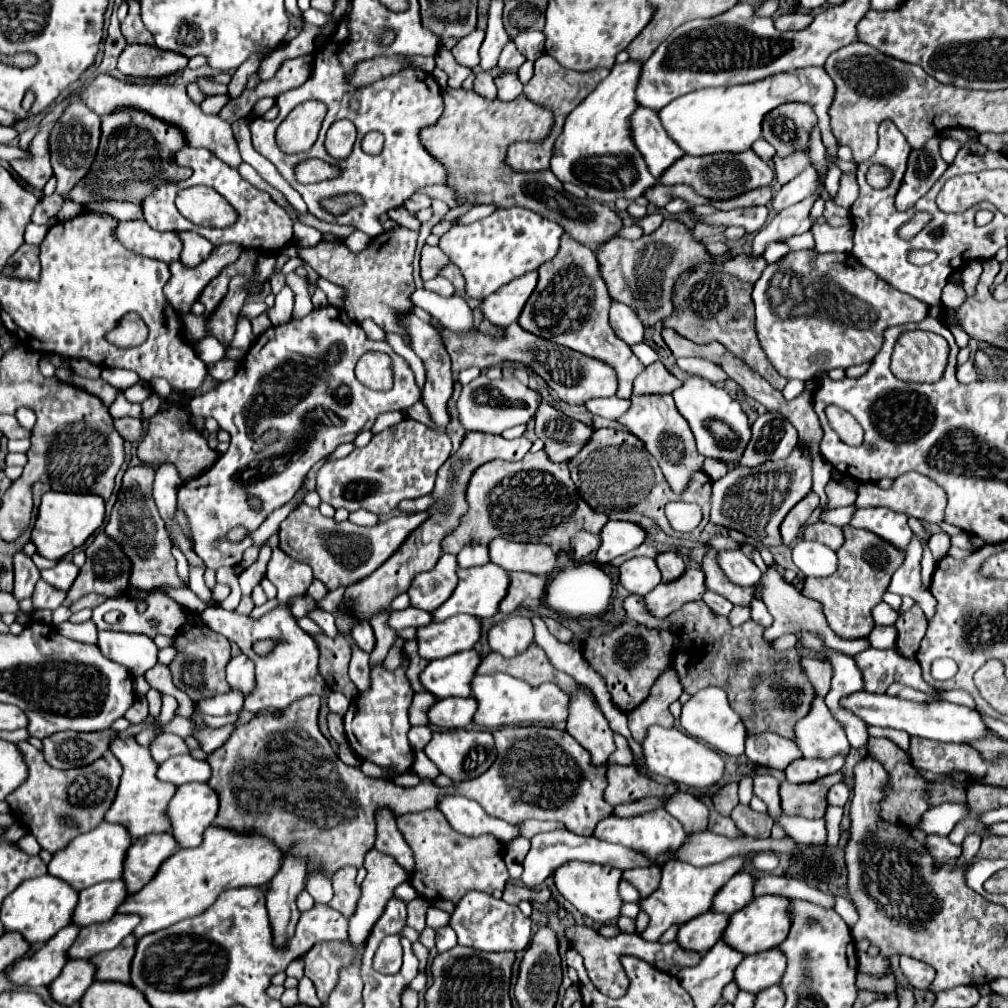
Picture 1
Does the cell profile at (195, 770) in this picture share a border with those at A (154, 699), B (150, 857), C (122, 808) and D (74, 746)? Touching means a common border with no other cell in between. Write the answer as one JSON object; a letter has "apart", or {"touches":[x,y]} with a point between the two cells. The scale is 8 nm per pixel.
{"A":"apart","B":"apart","C":{"touches":[161,779]},"D":"apart"}

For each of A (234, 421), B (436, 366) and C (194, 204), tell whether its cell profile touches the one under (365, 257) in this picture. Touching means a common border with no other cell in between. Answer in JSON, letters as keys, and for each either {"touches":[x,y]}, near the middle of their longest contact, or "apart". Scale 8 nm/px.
{"A":{"touches":[349,316]},"B":{"touches":[404,327]},"C":"apart"}

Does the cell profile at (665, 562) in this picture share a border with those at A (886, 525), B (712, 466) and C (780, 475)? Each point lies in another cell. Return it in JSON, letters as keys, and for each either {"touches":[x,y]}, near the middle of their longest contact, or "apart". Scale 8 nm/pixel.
{"A":"apart","B":"apart","C":"apart"}

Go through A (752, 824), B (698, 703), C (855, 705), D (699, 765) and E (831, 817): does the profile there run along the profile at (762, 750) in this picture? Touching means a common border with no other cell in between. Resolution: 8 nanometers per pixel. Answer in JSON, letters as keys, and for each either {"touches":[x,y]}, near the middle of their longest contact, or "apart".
{"A":"apart","B":{"touches":[744,745]},"C":"apart","D":"apart","E":"apart"}

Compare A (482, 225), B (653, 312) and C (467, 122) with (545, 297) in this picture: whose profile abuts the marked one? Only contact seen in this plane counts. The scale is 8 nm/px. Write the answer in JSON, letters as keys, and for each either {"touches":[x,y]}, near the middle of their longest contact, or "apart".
{"A":{"touches":[555,254]},"B":{"touches":[603,277]},"C":{"touches":[580,243]}}

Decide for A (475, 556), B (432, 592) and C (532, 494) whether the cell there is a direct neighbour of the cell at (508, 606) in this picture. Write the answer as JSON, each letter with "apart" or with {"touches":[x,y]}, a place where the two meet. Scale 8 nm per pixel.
{"A":"apart","B":"apart","C":"apart"}

